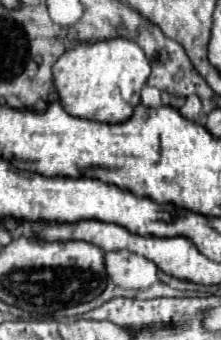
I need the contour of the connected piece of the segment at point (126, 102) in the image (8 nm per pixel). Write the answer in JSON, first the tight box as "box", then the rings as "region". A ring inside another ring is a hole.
{"box":[52,38,150,124],"region":[[[110,38],[76,44],[56,60],[52,72],[58,100],[70,116],[118,124],[126,122],[136,104],[140,104],[140,90],[150,76],[150,62],[136,42]]]}

